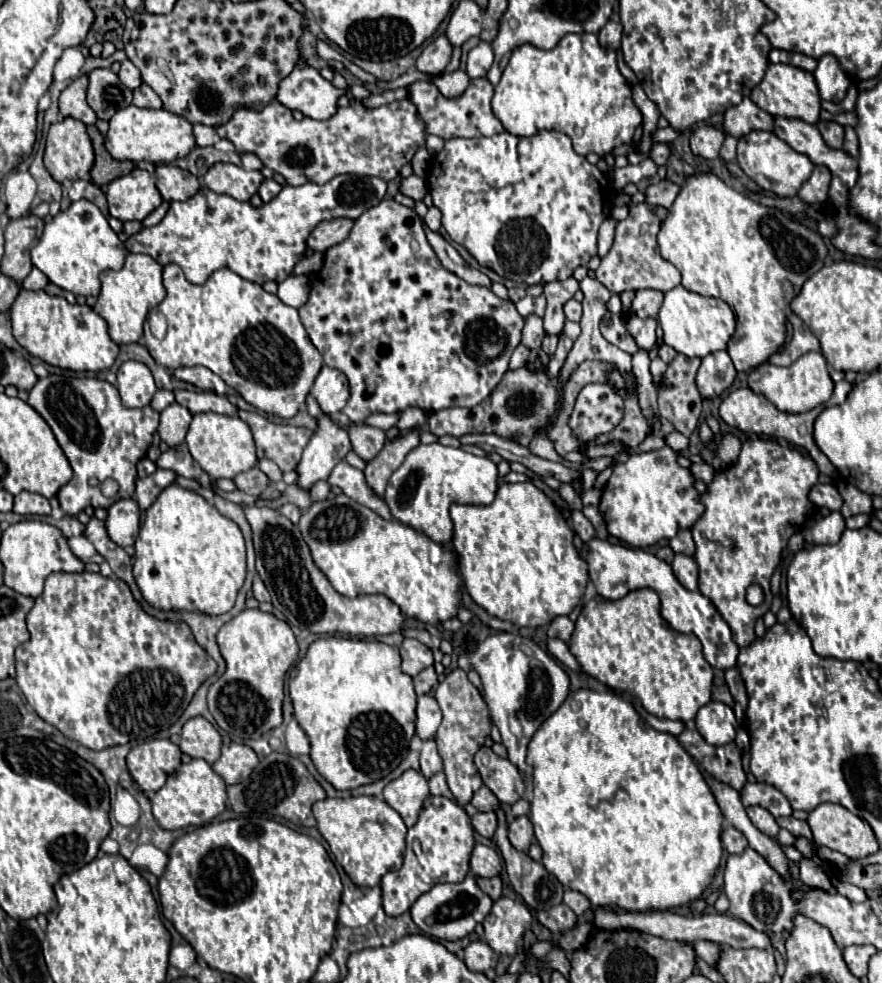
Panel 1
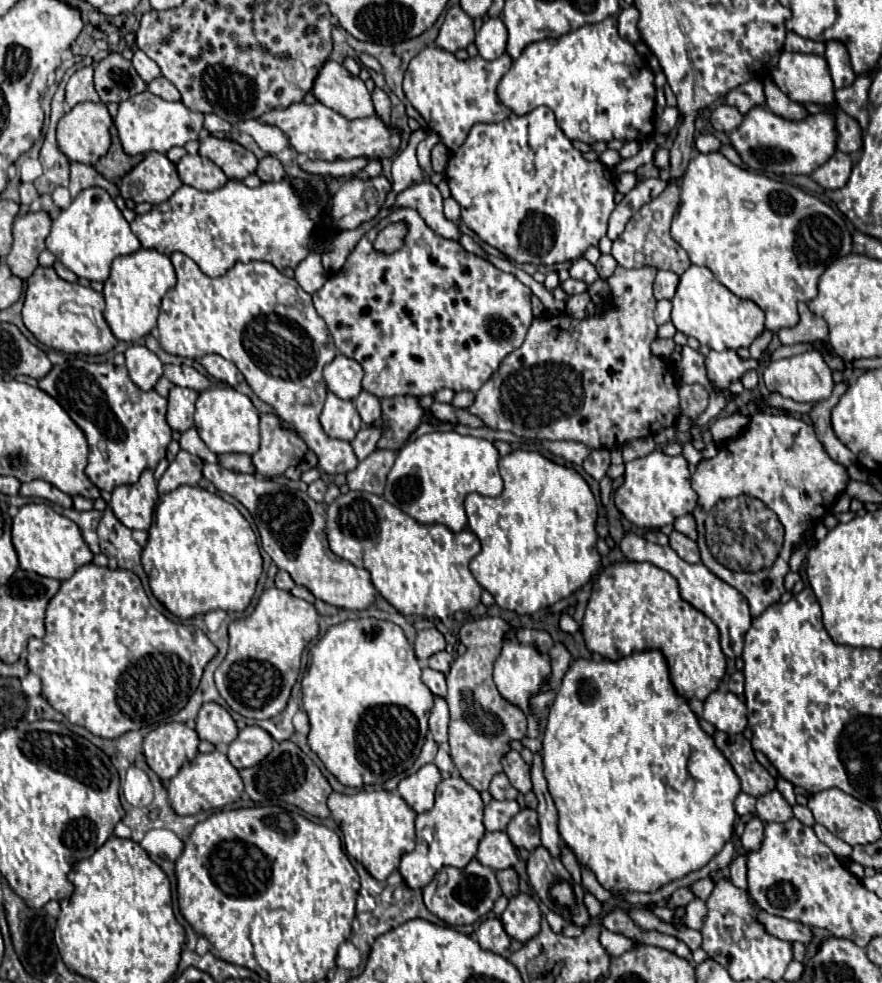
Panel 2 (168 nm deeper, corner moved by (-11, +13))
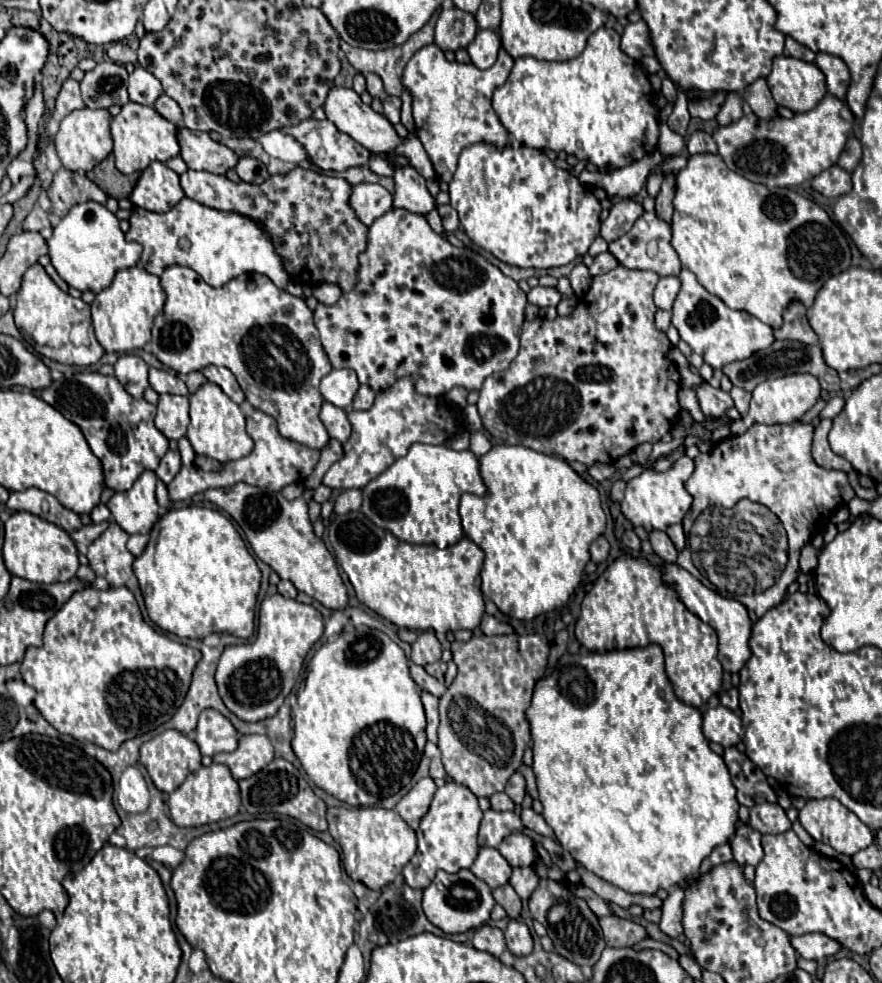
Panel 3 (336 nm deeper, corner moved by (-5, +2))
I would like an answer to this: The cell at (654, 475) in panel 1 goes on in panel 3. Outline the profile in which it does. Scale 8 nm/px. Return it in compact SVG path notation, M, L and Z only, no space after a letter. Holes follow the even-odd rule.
M681 456L673 462L673 466L665 472L655 472L655 470L645 470L639 476L631 478L627 482L627 490L625 490L625 498L621 502L621 510L625 514L625 518L633 524L633 526L643 526L647 532L651 530L665 530L671 524L679 524L683 520L683 516L689 512L691 508L691 494L685 490L685 482L693 472L693 460L687 456Z

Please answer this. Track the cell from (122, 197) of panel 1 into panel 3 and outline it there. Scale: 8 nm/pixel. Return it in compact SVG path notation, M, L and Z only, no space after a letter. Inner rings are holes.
M151 162L141 174L131 194L131 202L133 206L151 212L169 212L183 196L179 176L165 162Z

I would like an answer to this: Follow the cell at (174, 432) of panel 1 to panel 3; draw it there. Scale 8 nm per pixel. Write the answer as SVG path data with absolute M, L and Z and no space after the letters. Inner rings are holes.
M161 394L157 404L157 416L155 426L173 440L179 440L185 436L185 430L189 426L189 400L187 396L173 396L173 394Z

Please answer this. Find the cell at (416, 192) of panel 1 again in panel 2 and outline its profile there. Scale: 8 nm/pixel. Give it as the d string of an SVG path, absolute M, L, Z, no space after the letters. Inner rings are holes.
M417 129L415 133L411 133L409 145L405 151L401 151L397 155L397 159L393 161L393 189L389 191L387 199L383 201L381 209L387 209L393 205L393 197L397 197L397 193L401 193L401 189L409 189L409 185L415 185L417 181L423 181L423 169L417 163L417 155L415 155L415 147L419 141L423 141L427 137L427 133L423 129Z

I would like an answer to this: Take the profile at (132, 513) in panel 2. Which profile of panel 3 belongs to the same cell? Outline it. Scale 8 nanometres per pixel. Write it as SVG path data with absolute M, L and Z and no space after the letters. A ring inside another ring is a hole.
M143 472L127 492L117 492L107 502L115 522L129 534L147 534L159 518L155 498L155 472Z

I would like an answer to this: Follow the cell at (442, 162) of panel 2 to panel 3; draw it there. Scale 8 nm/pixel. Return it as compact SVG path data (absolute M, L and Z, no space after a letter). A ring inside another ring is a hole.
M333 86L327 94L327 100L325 100L325 114L327 118L345 134L349 134L355 142L359 142L361 146L365 146L369 152L375 152L375 154L397 154L397 156L405 156L411 166L423 176L423 178L435 178L435 170L433 170L433 164L423 148L423 144L419 142L419 138L415 136L415 132L409 132L405 138L401 138L393 124L383 116L383 114L377 114L375 110L371 110L371 106L363 104L359 94L351 88L339 88L339 86Z

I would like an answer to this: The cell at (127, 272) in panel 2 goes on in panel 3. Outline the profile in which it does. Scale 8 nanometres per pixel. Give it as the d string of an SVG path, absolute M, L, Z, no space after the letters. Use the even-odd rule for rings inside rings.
M135 266L117 272L113 284L99 292L91 304L93 330L105 352L131 352L143 348L151 340L151 328L155 316L163 310L165 292L157 276L145 268Z

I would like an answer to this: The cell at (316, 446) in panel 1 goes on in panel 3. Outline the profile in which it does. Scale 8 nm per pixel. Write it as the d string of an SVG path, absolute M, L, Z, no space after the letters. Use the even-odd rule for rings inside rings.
M323 402L319 418L325 424L325 428L327 428L327 432L329 432L331 438L335 438L339 442L345 442L349 438L351 424L347 420L345 410L341 410L341 408L337 408L337 406L329 404L329 402Z

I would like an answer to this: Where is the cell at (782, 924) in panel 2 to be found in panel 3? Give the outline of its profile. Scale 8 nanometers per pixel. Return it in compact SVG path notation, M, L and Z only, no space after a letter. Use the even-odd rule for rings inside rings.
M819 932L795 936L795 938L791 938L791 944L799 952L799 956L817 960L817 962L823 962L823 960L835 956L843 948L837 940L833 940L825 934L819 934Z

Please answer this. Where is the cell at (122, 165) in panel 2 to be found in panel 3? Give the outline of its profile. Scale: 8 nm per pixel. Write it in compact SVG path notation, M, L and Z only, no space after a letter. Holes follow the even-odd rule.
M109 154L101 164L97 164L93 168L93 174L95 176L89 176L107 196L115 198L115 200L121 200L121 198L129 198L141 172L135 172L133 176L125 176L121 174L117 168L115 168L115 160L113 156Z

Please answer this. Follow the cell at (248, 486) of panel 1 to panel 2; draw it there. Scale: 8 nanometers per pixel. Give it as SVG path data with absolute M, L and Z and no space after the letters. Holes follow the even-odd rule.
M229 453L229 455L219 455L219 465L223 465L229 471L235 473L249 473L249 475L257 475L257 471L253 469L253 461L249 455L237 455L237 453Z

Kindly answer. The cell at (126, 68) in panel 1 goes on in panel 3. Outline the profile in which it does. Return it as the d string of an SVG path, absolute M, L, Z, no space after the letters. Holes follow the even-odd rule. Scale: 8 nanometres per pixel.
M135 66L133 74L129 76L129 98L131 102L137 102L137 104L145 104L145 106L153 106L155 100L163 94L163 86L161 82L151 74L147 72L145 68L141 66Z

